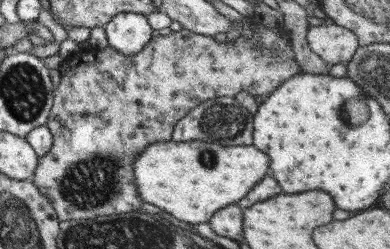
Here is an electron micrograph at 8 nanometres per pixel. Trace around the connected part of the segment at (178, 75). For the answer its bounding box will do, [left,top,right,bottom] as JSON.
[31,17,301,221]

